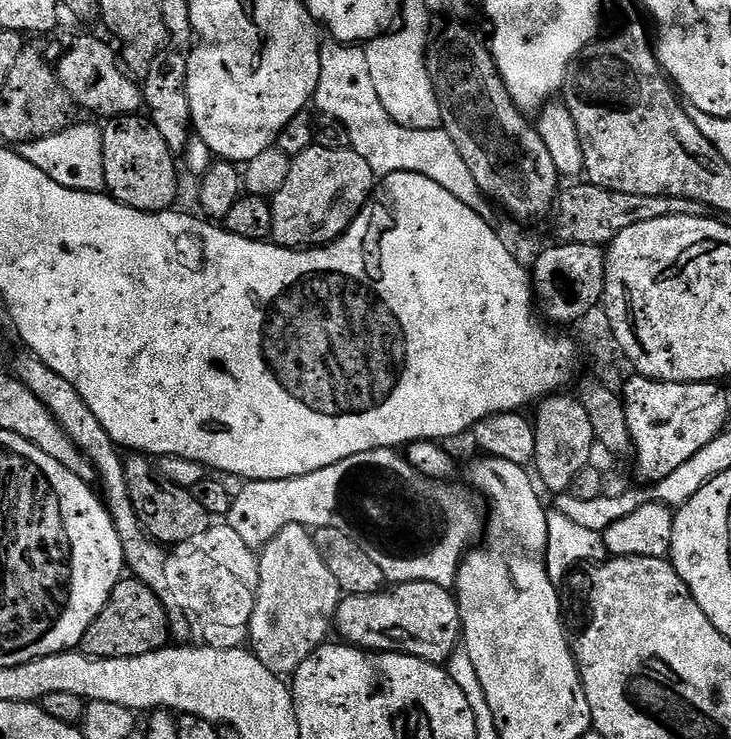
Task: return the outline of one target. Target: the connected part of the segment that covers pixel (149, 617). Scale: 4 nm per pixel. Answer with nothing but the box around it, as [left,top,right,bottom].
[79,578,170,658]

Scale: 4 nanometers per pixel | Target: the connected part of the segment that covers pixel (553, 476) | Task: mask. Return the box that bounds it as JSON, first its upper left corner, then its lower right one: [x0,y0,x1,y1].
[534,394,597,494]

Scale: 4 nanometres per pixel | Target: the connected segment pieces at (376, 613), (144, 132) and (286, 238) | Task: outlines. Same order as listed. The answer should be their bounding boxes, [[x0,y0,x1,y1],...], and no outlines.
[[335,580,462,665],[102,115,178,212],[271,143,378,250]]

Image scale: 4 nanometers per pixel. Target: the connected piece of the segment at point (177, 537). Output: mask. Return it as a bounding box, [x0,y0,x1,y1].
[124,454,214,546]

